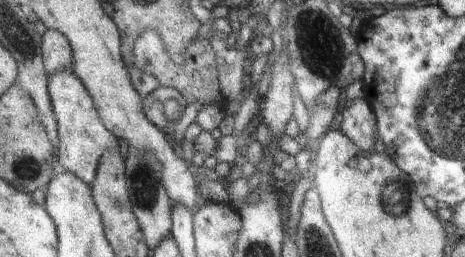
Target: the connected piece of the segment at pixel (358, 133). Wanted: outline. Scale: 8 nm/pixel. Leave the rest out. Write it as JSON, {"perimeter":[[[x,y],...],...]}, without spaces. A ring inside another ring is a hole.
{"perimeter":[[[364,98],[342,105],[340,117],[341,131],[362,152],[375,150],[377,139],[376,121],[370,105]]]}

